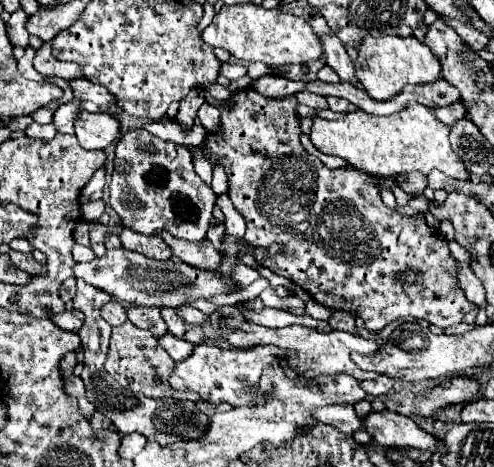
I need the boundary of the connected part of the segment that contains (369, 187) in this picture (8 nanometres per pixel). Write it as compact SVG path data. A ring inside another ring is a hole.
M248 88L248 90L240 90L236 94L232 94L234 98L234 104L228 108L228 110L222 110L222 132L224 136L218 136L218 134L210 134L206 144L200 146L200 150L206 154L206 158L210 162L220 162L228 174L228 196L236 208L236 212L242 214L242 218L246 220L246 236L244 240L248 244L252 244L252 248L256 248L254 252L254 258L256 258L256 264L262 262L262 266L270 268L274 274L278 276L284 276L288 280L292 280L294 284L298 284L300 288L304 288L318 304L330 308L330 310L346 310L346 312L354 312L356 316L360 316L364 320L364 328L368 332L380 332L386 324L390 324L392 320L396 318L416 318L416 320L426 320L438 328L448 328L452 324L458 324L462 322L462 318L472 310L476 308L472 302L466 300L462 288L458 286L458 278L456 278L456 268L458 268L458 262L452 258L450 250L448 250L448 244L446 240L436 232L432 230L426 220L424 220L424 214L418 214L418 216L404 216L396 210L388 210L388 206L384 206L382 198L380 198L380 186L376 182L374 176L370 176L368 172L362 172L358 168L352 168L352 166L344 166L344 168L336 168L336 170L330 170L326 168L316 156L308 154L304 150L304 146L300 144L300 124L298 124L298 114L296 114L296 98L294 96L288 96L288 98L280 98L280 100L270 100L270 98L264 98L260 96L256 90ZM272 244L280 244L282 246L282 252L280 254L268 254L268 248ZM404 272L416 272L416 282L412 284L404 284L402 280L398 280L400 274Z

